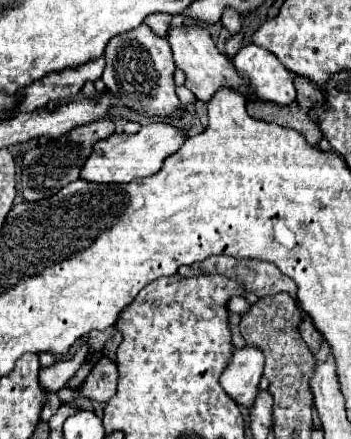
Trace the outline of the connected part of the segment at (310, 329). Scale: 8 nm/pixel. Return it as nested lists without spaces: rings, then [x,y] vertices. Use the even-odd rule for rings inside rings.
[[[302,313],[302,337],[304,337],[304,341],[310,345],[310,351],[312,353],[316,353],[322,345],[324,345],[324,337],[314,329],[314,325],[312,325],[312,321],[310,321],[310,317],[308,315],[304,315]]]

